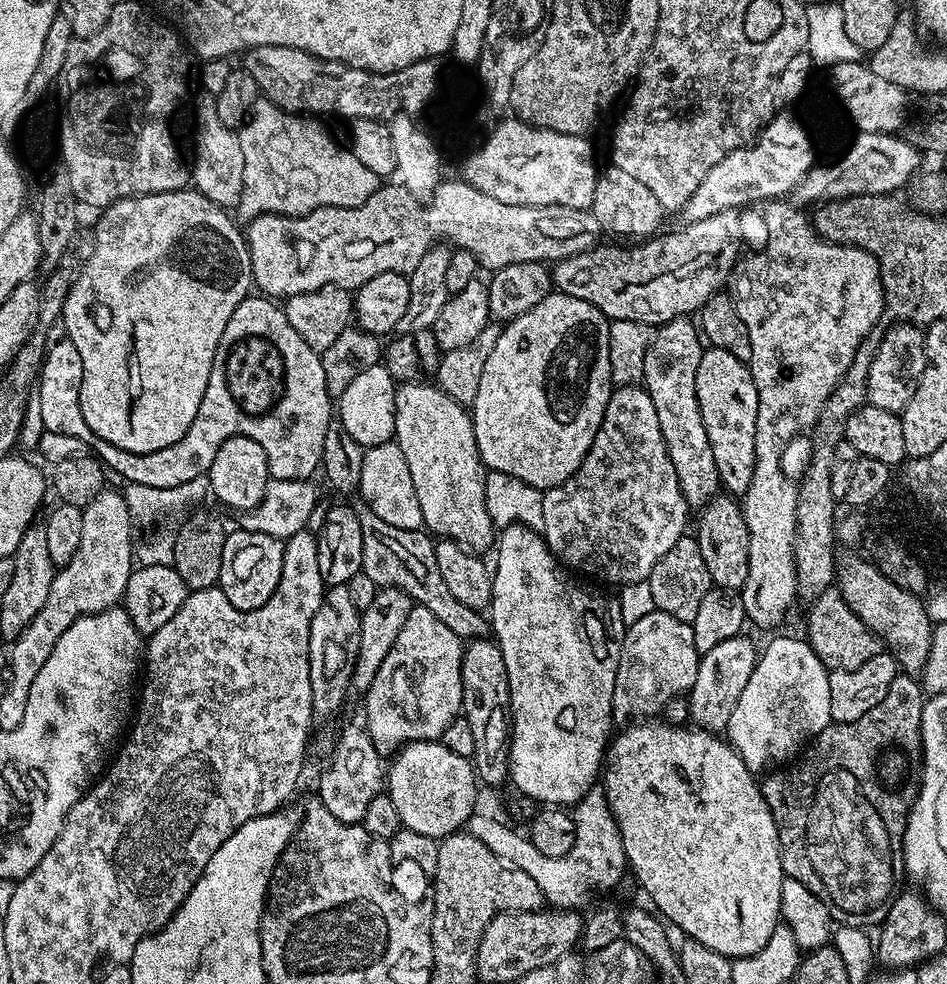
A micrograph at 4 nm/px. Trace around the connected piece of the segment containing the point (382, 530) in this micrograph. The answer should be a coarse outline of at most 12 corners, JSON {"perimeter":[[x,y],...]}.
{"perimeter":[[360,512],[362,570],[397,588],[460,639],[489,635],[485,613],[458,602],[433,537]]}

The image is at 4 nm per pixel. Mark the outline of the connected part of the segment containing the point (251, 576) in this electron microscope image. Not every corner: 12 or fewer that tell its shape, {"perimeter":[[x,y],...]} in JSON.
{"perimeter":[[229,531],[218,586],[230,606],[261,608],[282,578],[284,541]]}

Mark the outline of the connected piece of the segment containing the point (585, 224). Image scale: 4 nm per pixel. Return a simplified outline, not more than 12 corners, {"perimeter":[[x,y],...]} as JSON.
{"perimeter":[[463,178],[247,221],[268,298],[412,272],[441,242],[481,269],[597,247],[589,209],[510,206]]}

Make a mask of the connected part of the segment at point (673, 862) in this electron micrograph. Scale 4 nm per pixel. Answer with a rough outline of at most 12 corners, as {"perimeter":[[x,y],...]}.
{"perimeter":[[617,731],[602,783],[627,867],[690,940],[781,923],[780,839],[717,733]]}

